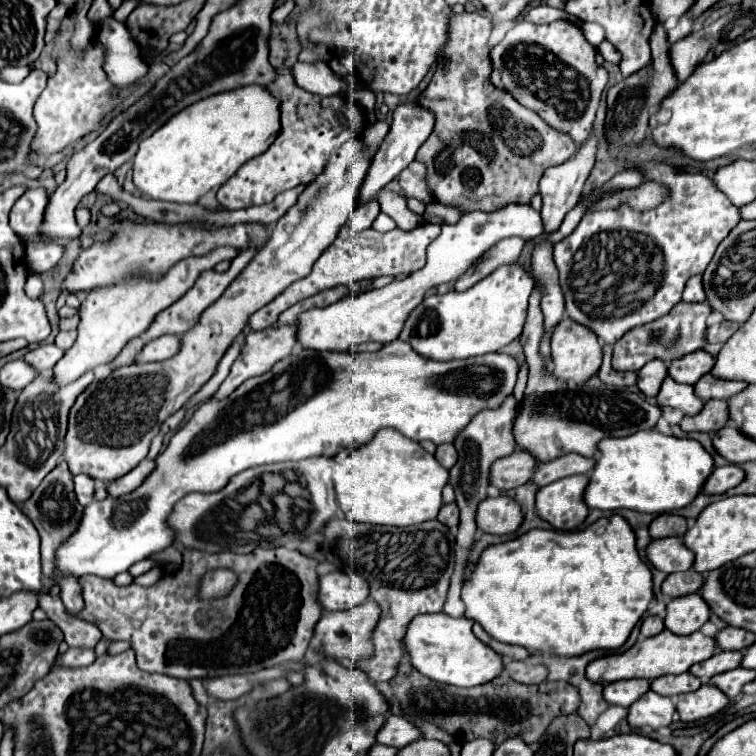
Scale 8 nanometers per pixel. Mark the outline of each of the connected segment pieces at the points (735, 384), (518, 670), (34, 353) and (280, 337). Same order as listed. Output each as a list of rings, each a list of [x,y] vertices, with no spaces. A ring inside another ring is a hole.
[[[706,374],[698,380],[698,384],[694,384],[694,390],[702,400],[712,400],[712,398],[728,400],[730,396],[742,392],[746,386],[748,384],[740,382],[740,380],[730,382],[730,380],[722,380],[722,378],[716,378],[712,374]]]
[[[508,662],[504,672],[508,672],[510,678],[522,684],[540,684],[548,676],[544,664],[526,664],[526,662]]]
[[[42,344],[30,352],[26,352],[24,360],[26,364],[30,364],[36,372],[44,372],[44,370],[52,370],[54,364],[64,356],[64,352],[56,346],[56,344]]]
[[[284,326],[284,328],[266,328],[266,330],[252,330],[246,336],[246,344],[240,352],[240,356],[236,358],[236,362],[230,368],[230,374],[226,376],[226,380],[218,386],[218,390],[212,394],[212,398],[226,398],[234,392],[234,388],[238,388],[244,380],[254,378],[254,376],[262,376],[262,372],[268,372],[272,368],[274,362],[286,358],[292,354],[292,350],[298,348],[298,340],[296,340],[296,326]]]

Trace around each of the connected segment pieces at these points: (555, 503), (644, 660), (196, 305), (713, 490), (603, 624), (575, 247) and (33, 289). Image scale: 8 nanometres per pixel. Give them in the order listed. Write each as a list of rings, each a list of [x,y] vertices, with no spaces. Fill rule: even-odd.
[[[580,474],[542,486],[536,494],[538,516],[558,530],[578,528],[590,510],[584,502],[584,490],[588,482],[590,476]]]
[[[662,630],[658,636],[638,640],[624,654],[608,654],[604,658],[590,662],[586,668],[586,676],[588,676],[588,680],[602,682],[602,684],[616,682],[616,680],[628,680],[628,678],[654,680],[654,678],[660,678],[666,674],[684,674],[690,670],[690,666],[714,656],[716,650],[718,650],[716,640],[712,636],[704,636],[702,632],[678,636],[678,634],[672,634],[670,630]]]
[[[256,248],[246,250],[242,256],[234,258],[234,260],[232,260],[232,266],[230,266],[226,272],[222,272],[222,274],[218,274],[218,272],[214,272],[214,270],[202,272],[202,276],[198,276],[198,280],[194,282],[194,288],[190,288],[190,292],[186,292],[186,296],[182,296],[182,300],[176,300],[170,308],[166,308],[166,312],[160,312],[160,314],[158,314],[158,320],[154,320],[154,324],[150,324],[150,328],[148,328],[146,332],[142,332],[142,336],[138,336],[138,340],[130,340],[130,344],[126,344],[126,350],[122,350],[108,366],[110,366],[112,370],[116,370],[116,368],[120,368],[120,366],[134,364],[138,352],[140,352],[150,340],[154,340],[154,338],[158,338],[158,336],[162,336],[162,334],[186,334],[192,326],[196,326],[200,314],[202,314],[214,300],[218,300],[218,298],[222,296],[222,292],[224,292],[224,290],[230,286],[230,282],[242,272],[242,268],[252,260],[254,254],[256,254]]]
[[[728,464],[728,466],[722,466],[722,468],[716,468],[710,478],[706,480],[704,484],[704,492],[706,494],[724,494],[728,492],[730,488],[738,486],[742,480],[744,480],[744,472],[740,466],[734,466],[734,464]]]
[[[612,514],[612,516],[602,517],[586,530],[574,530],[574,532],[554,532],[554,530],[530,530],[514,540],[502,542],[502,544],[494,544],[488,546],[482,556],[480,562],[476,566],[476,570],[470,574],[470,578],[464,582],[462,586],[462,600],[466,604],[466,618],[478,622],[494,640],[498,642],[506,642],[506,644],[518,644],[524,646],[528,650],[536,650],[536,652],[554,652],[556,656],[580,656],[584,652],[590,650],[618,650],[630,636],[632,628],[636,626],[636,622],[644,616],[644,612],[648,610],[650,600],[654,598],[654,590],[652,590],[652,572],[648,568],[648,564],[644,564],[640,560],[640,554],[636,550],[636,536],[634,530],[630,528],[630,524],[620,516],[620,514]]]
[[[644,162],[640,168],[646,172],[646,180],[642,182],[668,186],[668,196],[658,208],[638,212],[626,204],[614,210],[584,214],[578,228],[554,246],[554,262],[560,270],[560,286],[566,298],[568,316],[596,332],[606,344],[614,344],[624,332],[668,314],[680,302],[686,280],[706,270],[718,244],[740,222],[738,206],[734,206],[724,192],[714,188],[714,182],[708,176],[688,174],[666,162]]]
[[[34,274],[34,276],[30,276],[28,282],[26,282],[26,294],[28,294],[30,298],[38,299],[40,292],[42,292],[42,280],[40,280],[38,274]]]

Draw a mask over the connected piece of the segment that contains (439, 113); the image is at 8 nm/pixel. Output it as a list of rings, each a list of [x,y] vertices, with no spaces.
[[[452,14],[446,44],[438,60],[438,70],[434,72],[428,88],[418,96],[418,104],[434,112],[436,126],[430,138],[418,150],[416,158],[420,162],[426,162],[428,184],[434,190],[438,202],[454,206],[462,210],[462,214],[474,210],[496,212],[506,204],[530,204],[538,194],[542,172],[550,166],[562,164],[576,152],[576,144],[568,134],[550,128],[550,124],[546,124],[534,110],[518,104],[506,90],[494,88],[494,84],[490,82],[492,66],[488,56],[490,32],[492,24],[482,14]]]

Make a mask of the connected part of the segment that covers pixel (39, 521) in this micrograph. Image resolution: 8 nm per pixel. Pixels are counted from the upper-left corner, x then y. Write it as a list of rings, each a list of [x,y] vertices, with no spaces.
[[[60,462],[42,480],[42,484],[34,490],[30,500],[20,504],[20,510],[34,522],[36,530],[40,532],[40,538],[42,538],[42,574],[52,576],[56,572],[56,568],[54,568],[56,548],[78,528],[78,520],[82,518],[82,510],[84,510],[74,496],[74,484],[72,484],[72,474],[68,470],[68,464]]]

